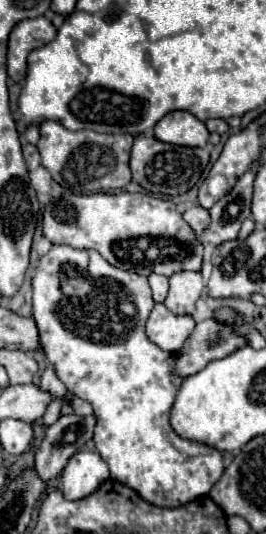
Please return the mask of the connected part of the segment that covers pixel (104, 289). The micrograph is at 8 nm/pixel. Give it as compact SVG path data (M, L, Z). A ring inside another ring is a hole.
M53 245L51 251L47 255L41 257L39 265L37 265L37 273L33 277L33 319L37 323L37 329L39 329L39 343L41 343L41 349L45 353L45 359L47 363L53 367L55 375L65 383L67 391L77 395L79 399L91 403L93 411L95 411L95 417L97 417L97 425L95 425L95 445L97 445L97 451L99 455L105 459L105 463L109 465L109 471L111 471L111 477L127 487L131 487L133 491L137 491L145 501L157 505L157 507L181 507L197 497L203 497L211 491L211 487L219 481L219 477L223 475L223 457L221 453L215 449L215 447L209 447L205 443L199 443L199 441L189 441L189 439L183 439L179 437L171 423L169 423L169 411L175 403L175 397L177 397L177 391L183 383L183 377L175 373L175 359L171 357L171 353L159 349L155 343L149 341L149 337L145 335L145 321L153 309L155 301L151 297L151 287L147 283L147 277L141 277L137 273L129 273L129 271L123 271L123 269L117 269L113 267L111 263L107 263L97 251L93 249L73 249L69 245Z

